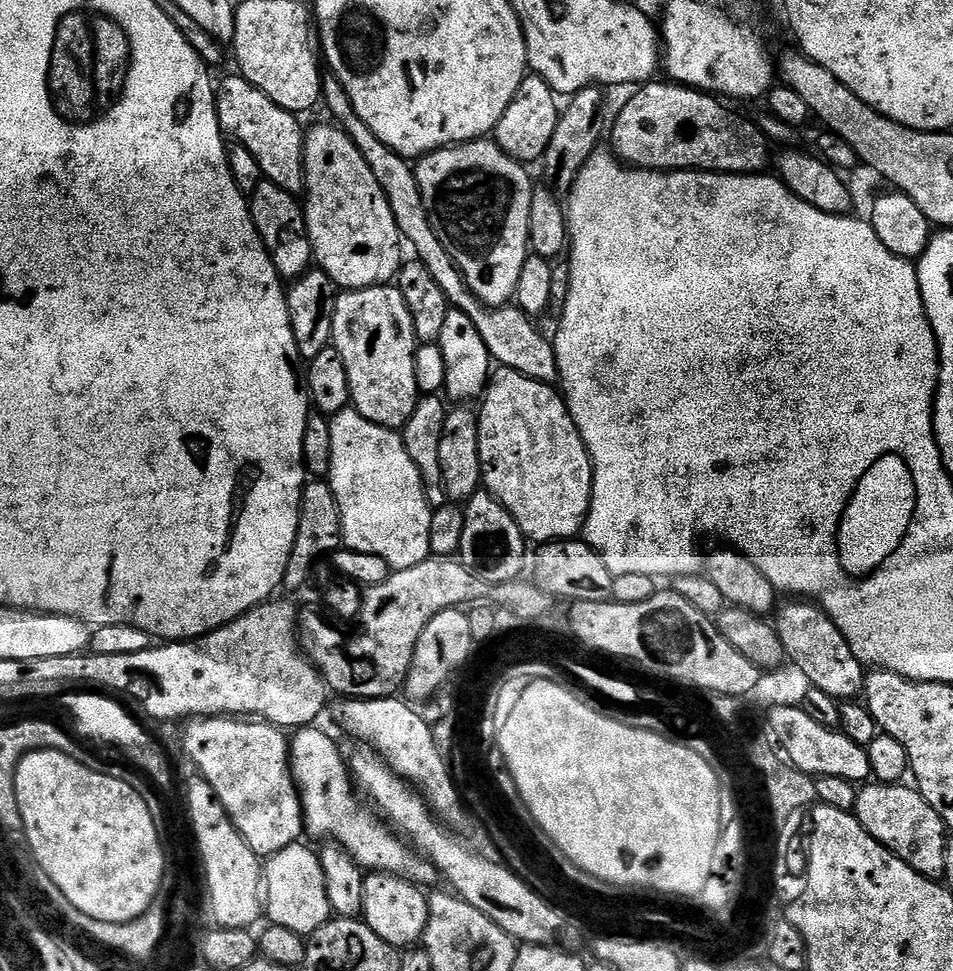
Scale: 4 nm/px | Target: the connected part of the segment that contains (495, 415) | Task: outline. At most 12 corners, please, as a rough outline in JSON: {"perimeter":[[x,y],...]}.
{"perimeter":[[553,385],[479,409],[489,496],[537,545],[584,531],[592,459]]}

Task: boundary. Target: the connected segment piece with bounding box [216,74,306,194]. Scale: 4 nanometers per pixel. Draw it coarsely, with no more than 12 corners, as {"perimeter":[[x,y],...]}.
{"perimeter":[[245,76],[216,88],[225,137],[246,146],[264,179],[304,192],[304,138]]}

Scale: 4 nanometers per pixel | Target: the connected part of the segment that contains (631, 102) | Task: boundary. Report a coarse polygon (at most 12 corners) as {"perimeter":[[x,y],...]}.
{"perimeter":[[649,82],[611,151],[658,172],[760,174],[770,141],[717,97]]}

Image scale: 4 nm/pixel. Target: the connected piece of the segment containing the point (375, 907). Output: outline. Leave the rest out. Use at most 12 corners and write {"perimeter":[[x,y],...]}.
{"perimeter":[[368,872],[362,919],[382,942],[419,945],[430,918],[425,889]]}

